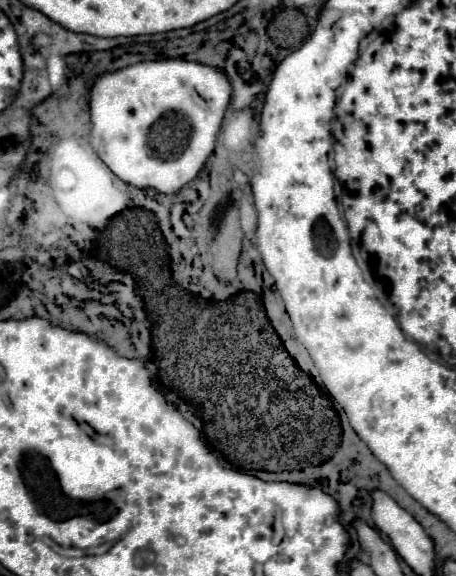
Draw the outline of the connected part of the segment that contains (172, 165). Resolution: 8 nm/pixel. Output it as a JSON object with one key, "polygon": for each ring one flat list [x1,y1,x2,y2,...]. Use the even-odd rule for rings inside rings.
{"polygon":[[157,60,105,72,89,90,91,148,125,184,175,196,211,156,229,96,229,80,199,62]]}

